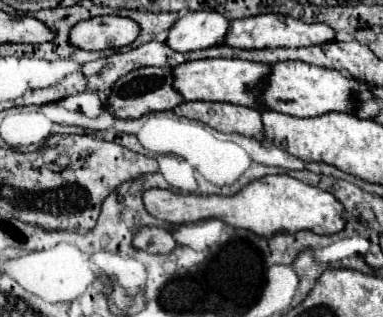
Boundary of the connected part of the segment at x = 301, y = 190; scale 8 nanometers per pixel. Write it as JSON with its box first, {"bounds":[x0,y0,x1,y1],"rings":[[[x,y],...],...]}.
{"bounds":[143,175,345,237],"rings":[[[267,175],[251,181],[235,195],[195,195],[195,193],[173,193],[169,189],[145,189],[143,191],[145,209],[167,223],[183,225],[201,219],[219,219],[231,227],[249,229],[261,237],[271,237],[273,233],[295,233],[301,229],[311,229],[321,235],[337,233],[345,227],[341,217],[343,205],[327,191],[319,187],[305,185],[289,175]]]}

